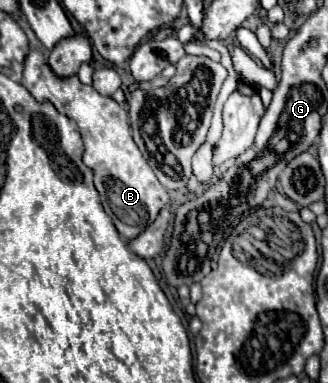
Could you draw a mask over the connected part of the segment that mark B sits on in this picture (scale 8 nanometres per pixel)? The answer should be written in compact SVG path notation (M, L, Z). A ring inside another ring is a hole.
M40 48L28 50L28 56L24 58L22 84L36 100L52 102L58 112L76 122L78 132L84 140L82 160L94 172L94 186L100 194L106 214L112 218L120 236L124 236L126 240L136 238L146 228L146 222L154 222L154 218L170 202L170 198L154 176L152 168L146 164L136 142L132 140L126 110L110 96L100 96L92 86L82 84L78 76L56 76Z

